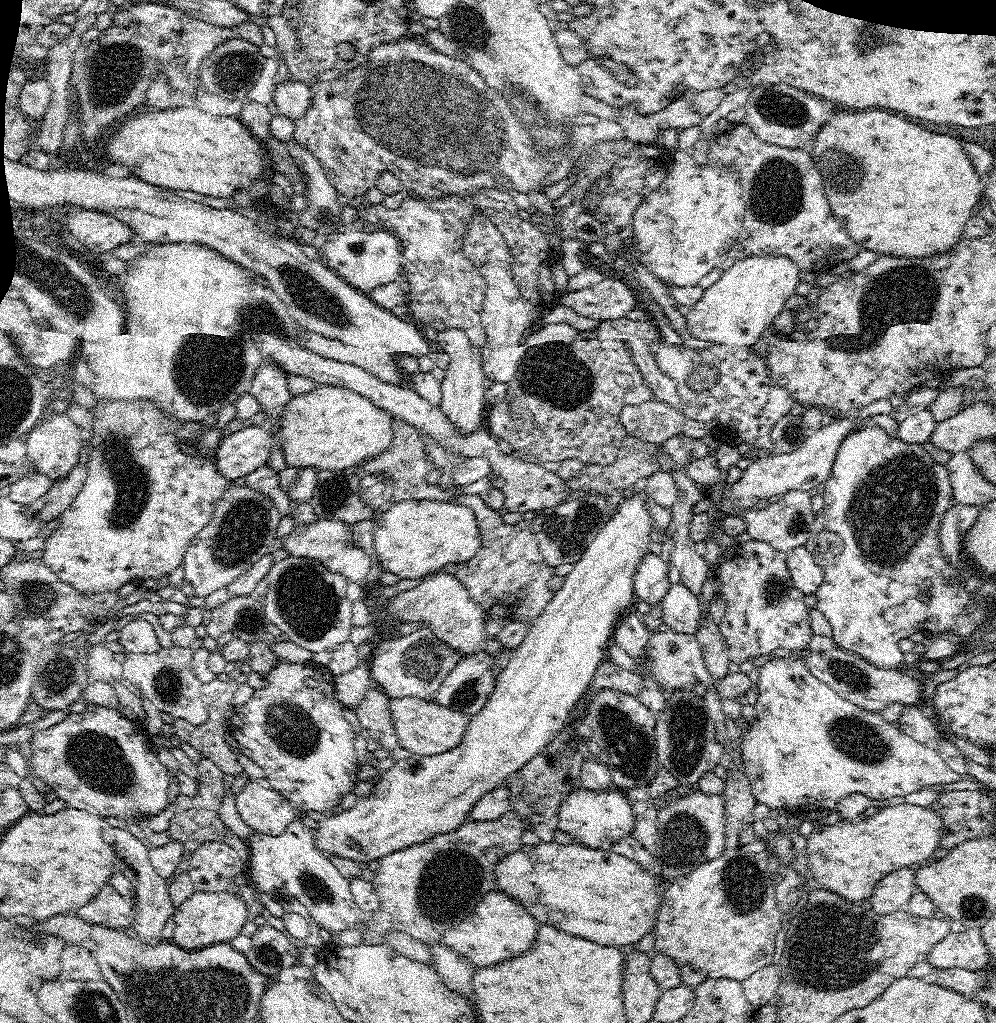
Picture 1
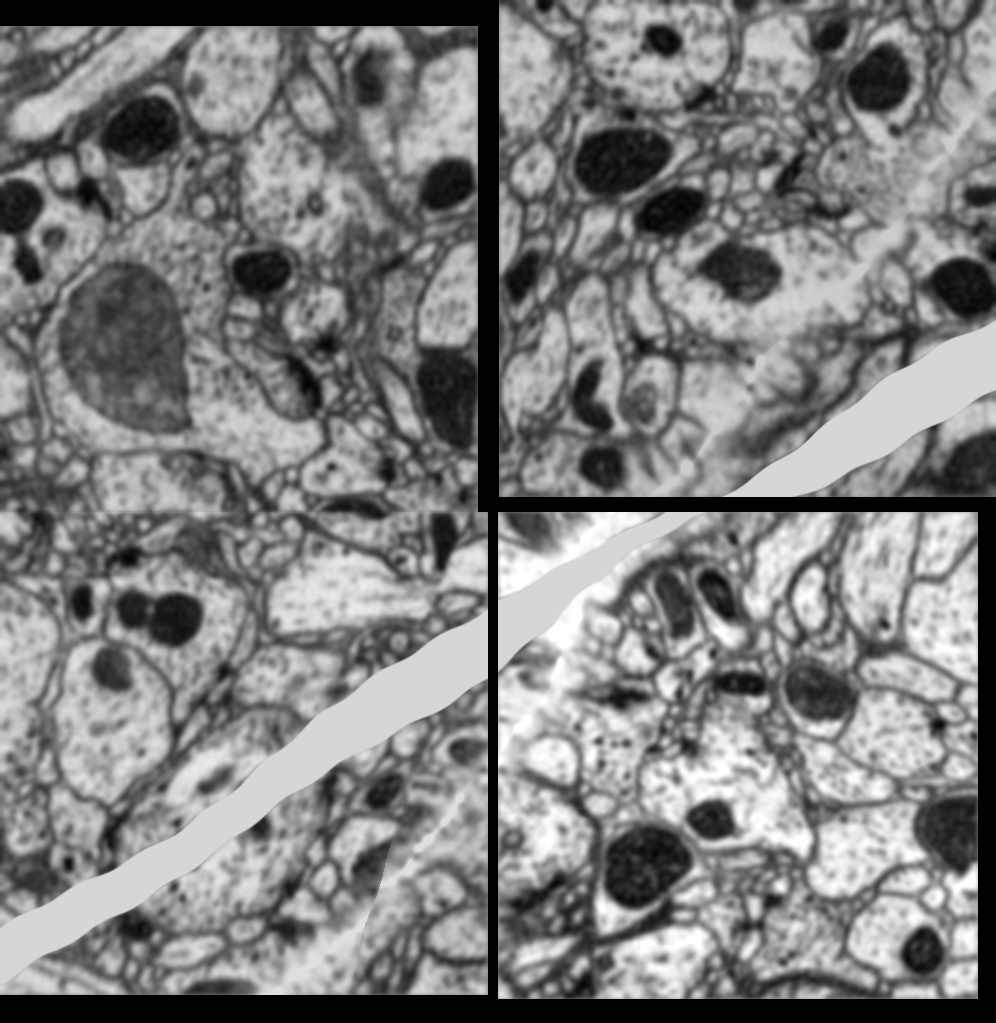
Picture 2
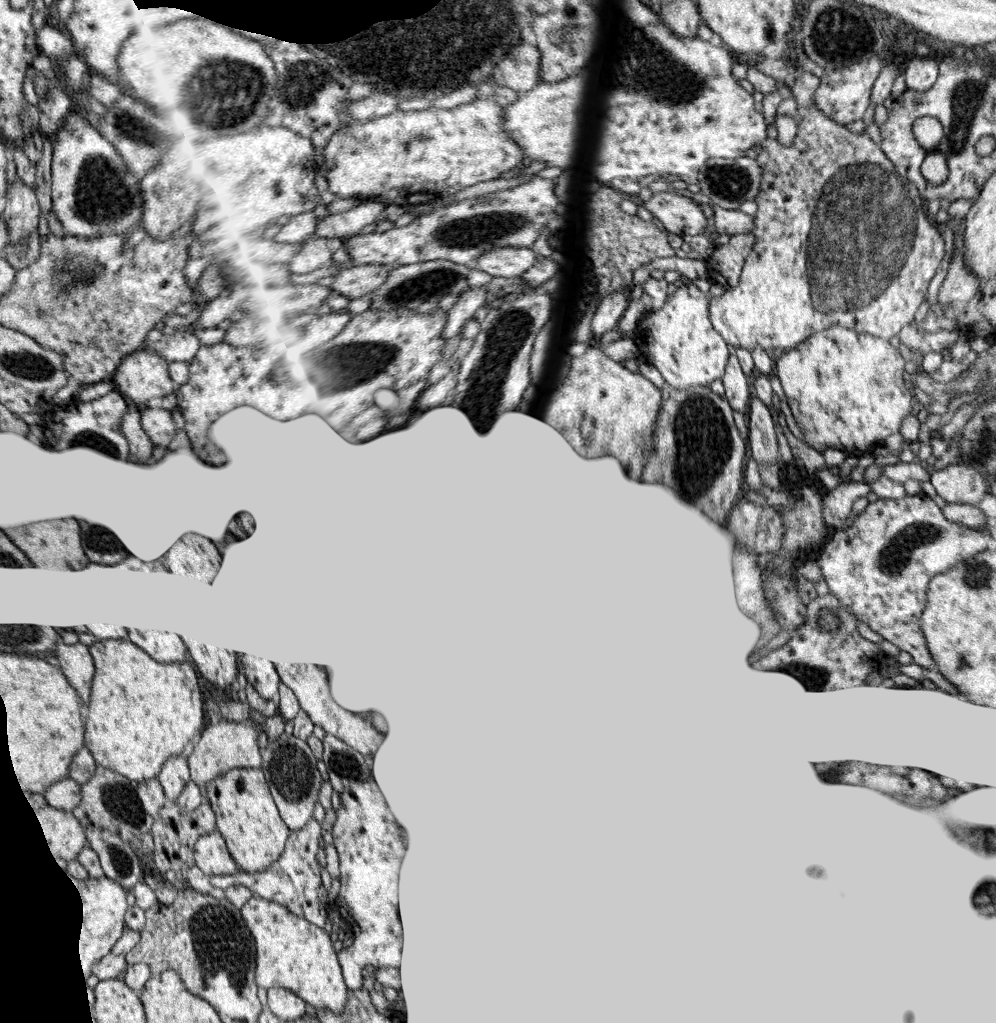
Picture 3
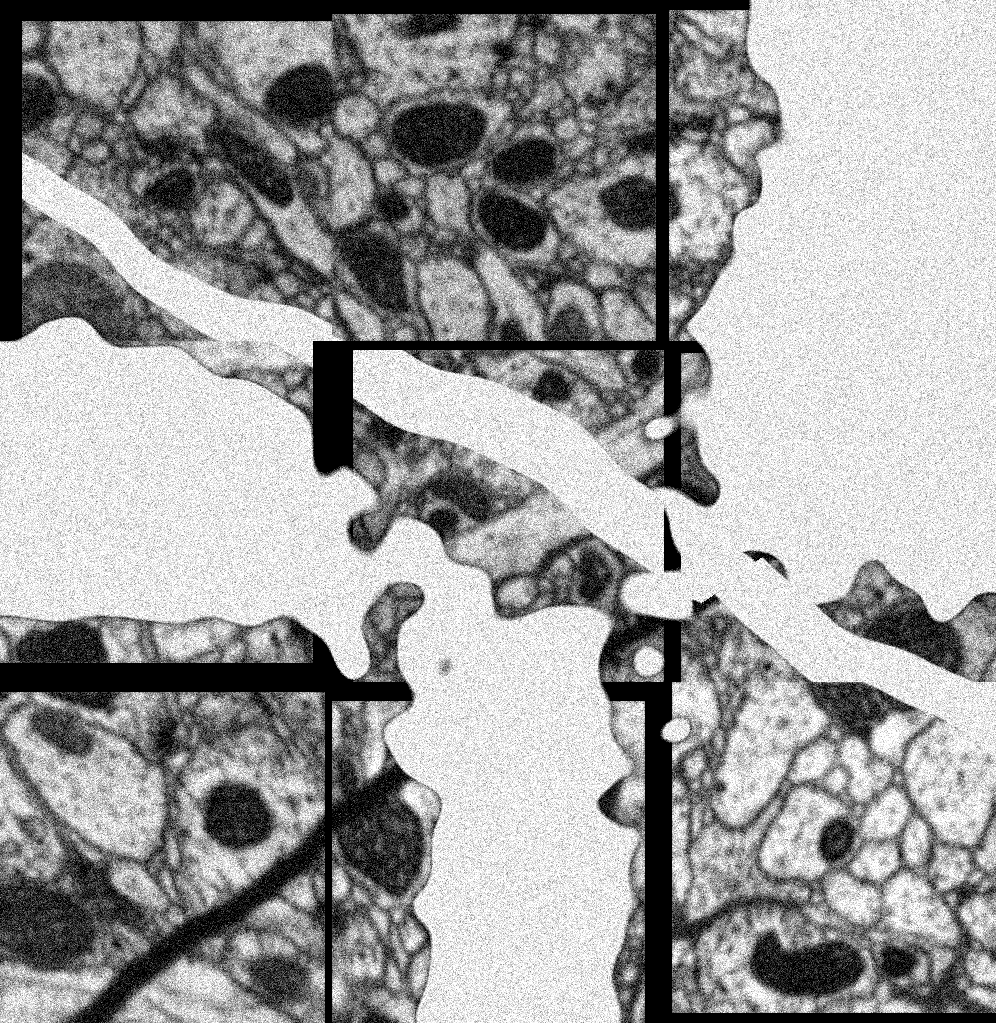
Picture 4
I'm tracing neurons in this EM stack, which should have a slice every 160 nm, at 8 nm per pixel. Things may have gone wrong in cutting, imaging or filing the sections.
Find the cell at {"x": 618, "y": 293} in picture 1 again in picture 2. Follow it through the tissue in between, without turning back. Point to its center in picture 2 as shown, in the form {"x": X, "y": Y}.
{"x": 292, "y": 509}

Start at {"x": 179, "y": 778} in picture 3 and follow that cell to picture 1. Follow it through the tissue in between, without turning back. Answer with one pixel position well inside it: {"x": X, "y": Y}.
{"x": 674, "y": 1005}

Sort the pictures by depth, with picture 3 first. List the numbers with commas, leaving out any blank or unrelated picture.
3, 2, 4, 1

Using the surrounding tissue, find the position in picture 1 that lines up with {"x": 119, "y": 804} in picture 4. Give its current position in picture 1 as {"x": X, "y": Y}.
{"x": 905, "y": 193}

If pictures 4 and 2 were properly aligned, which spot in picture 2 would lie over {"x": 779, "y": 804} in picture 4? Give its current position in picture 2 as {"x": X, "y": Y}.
{"x": 864, "y": 907}

